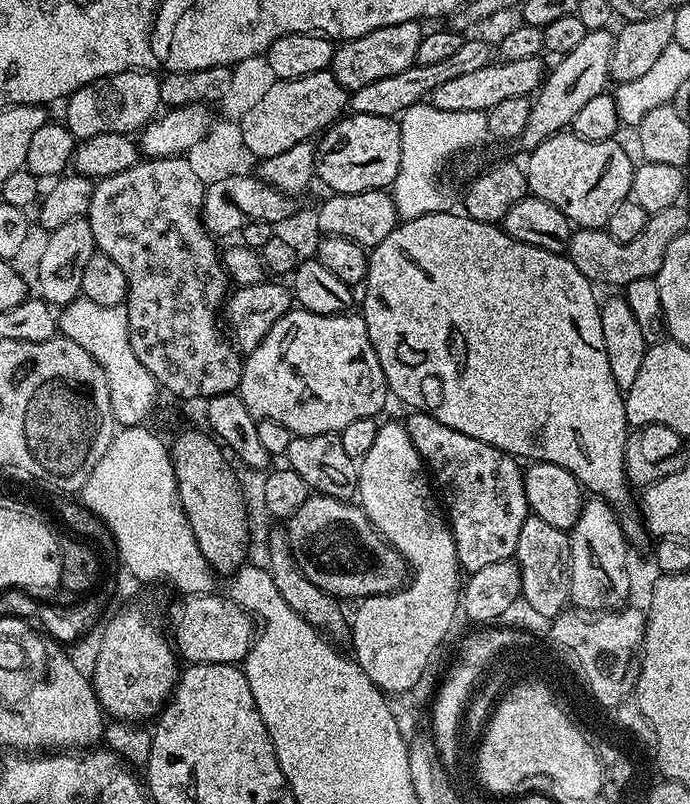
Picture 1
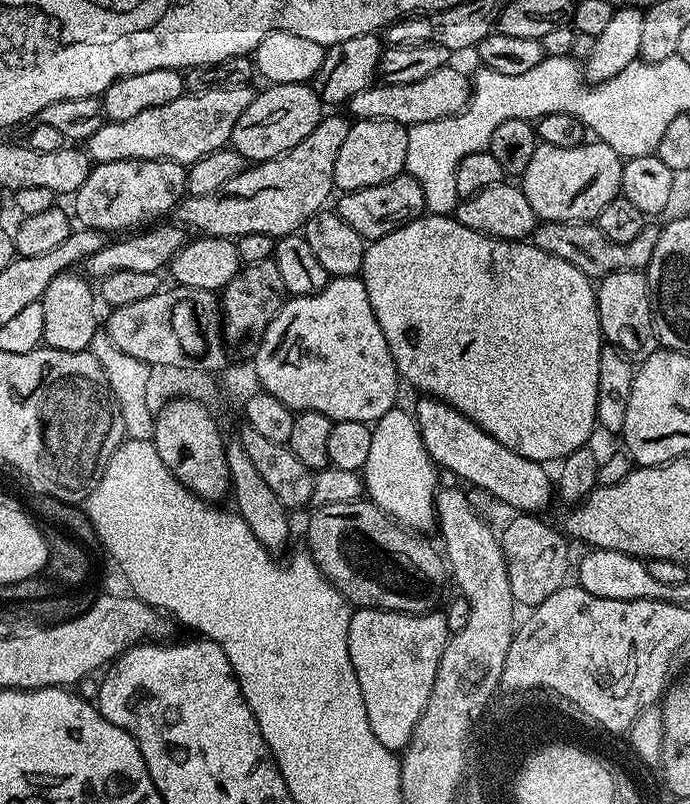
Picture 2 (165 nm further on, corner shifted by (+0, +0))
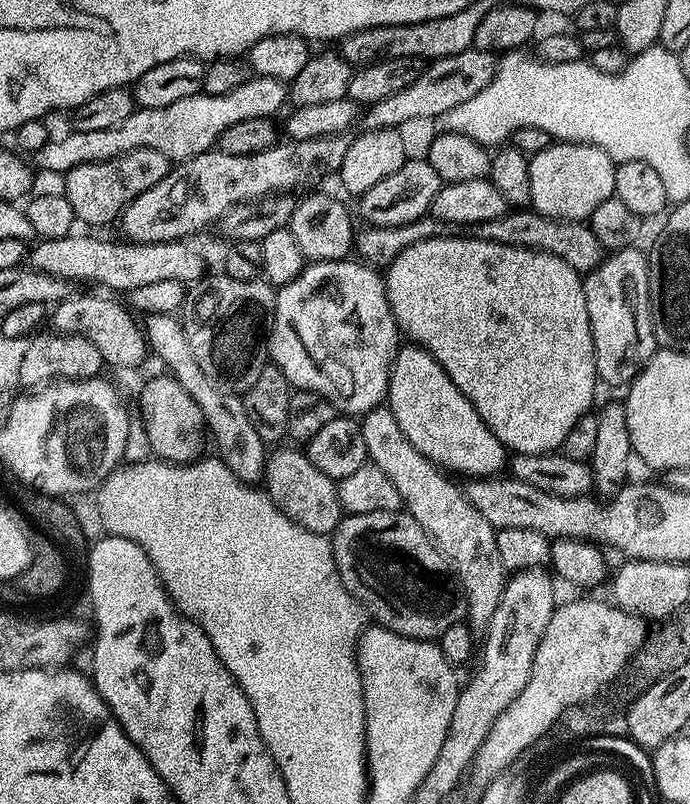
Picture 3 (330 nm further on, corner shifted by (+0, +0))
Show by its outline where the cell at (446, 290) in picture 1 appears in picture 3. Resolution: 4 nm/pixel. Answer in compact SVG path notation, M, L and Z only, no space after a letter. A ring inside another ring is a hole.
M453 234L451 236L439 236L438 238L426 238L422 242L414 242L394 262L387 265L383 273L384 292L390 302L392 317L396 320L396 327L405 337L408 336L417 348L426 349L429 354L450 374L454 386L466 394L466 398L478 410L482 422L492 433L499 438L505 449L513 453L538 454L543 456L545 452L556 452L563 449L566 434L570 434L574 422L578 418L589 415L592 399L596 396L596 363L594 362L594 338L590 330L590 318L586 314L586 294L584 293L584 281L581 273L575 272L562 258L554 258L554 254L535 252L532 248L519 248L518 246L506 246L493 240L479 240L470 234Z

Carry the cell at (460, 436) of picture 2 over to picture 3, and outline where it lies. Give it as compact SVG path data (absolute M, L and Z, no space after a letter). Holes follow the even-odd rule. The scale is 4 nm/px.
M404 346L397 351L392 363L386 406L394 414L398 426L402 426L402 434L410 438L414 450L421 452L426 459L441 469L452 474L461 472L464 478L496 478L503 473L500 472L503 468L505 471L510 456L503 442L488 429L486 422L482 422L478 410L474 410L466 394L462 394L462 390L454 386L450 374L442 370L439 362L426 349Z

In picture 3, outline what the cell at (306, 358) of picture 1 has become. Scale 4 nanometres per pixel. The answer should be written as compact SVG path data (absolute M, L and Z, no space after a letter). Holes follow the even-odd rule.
M352 258L317 260L302 269L294 282L277 291L276 321L268 340L271 363L286 374L293 389L322 394L322 398L335 406L337 413L360 418L385 403L392 363L401 344L402 336L384 292L383 275L375 267Z

